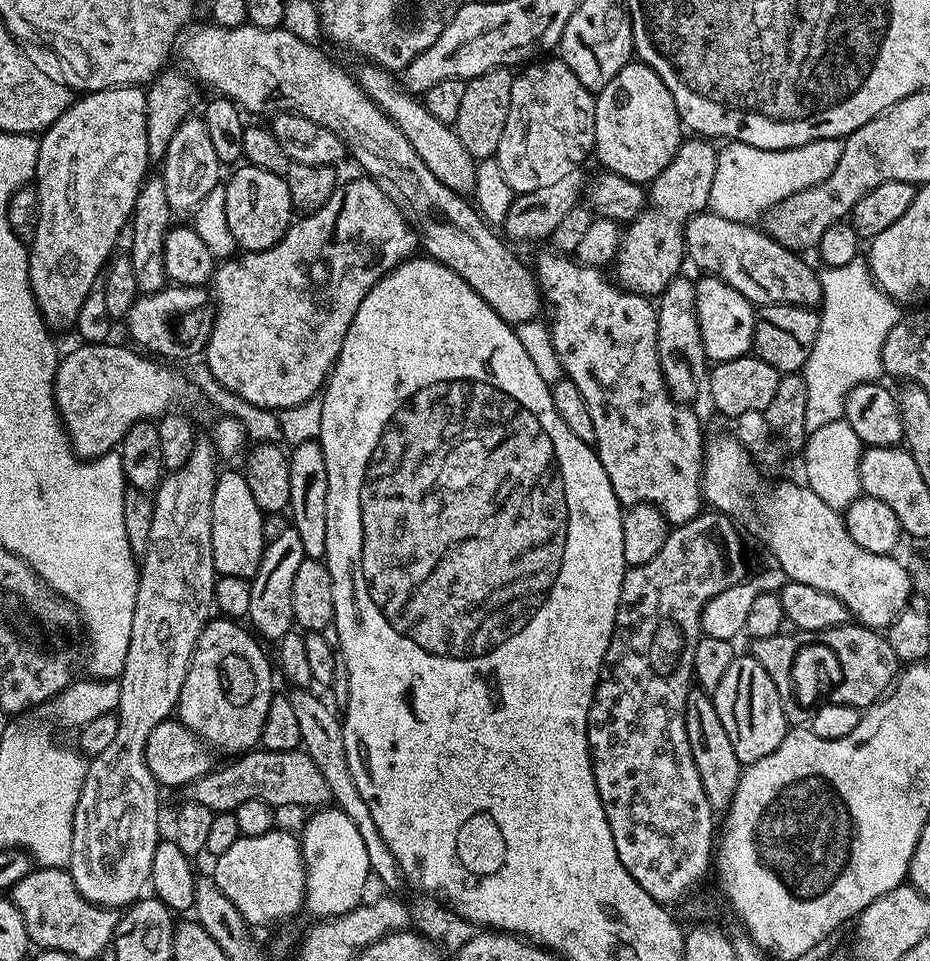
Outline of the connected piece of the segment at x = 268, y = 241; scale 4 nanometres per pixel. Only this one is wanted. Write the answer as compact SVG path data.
M251 166L243 167L237 167L235 169L237 172L229 178L228 184L226 180L223 185L226 194L226 222L230 225L230 234L234 234L237 249L243 250L245 253L261 252L277 244L288 233L289 224L293 223L294 209L290 202L290 190L287 179L279 172Z

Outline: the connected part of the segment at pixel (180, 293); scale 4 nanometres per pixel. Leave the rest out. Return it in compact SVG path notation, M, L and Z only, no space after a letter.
M165 286L161 292L149 292L136 299L134 306L130 306L126 323L133 345L141 344L136 346L149 348L144 350L153 357L176 362L172 360L179 356L199 357L203 353L210 338L213 315L214 308L207 287Z

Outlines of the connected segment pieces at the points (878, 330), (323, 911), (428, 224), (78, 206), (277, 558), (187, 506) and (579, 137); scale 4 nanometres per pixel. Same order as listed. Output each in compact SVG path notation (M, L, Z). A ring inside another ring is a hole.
M856 259L841 268L827 269L826 275L826 304L828 300L828 312L820 312L820 329L818 330L818 342L814 342L814 350L810 358L806 358L802 369L802 375L806 382L806 426L805 433L821 429L835 420L844 419L844 407L850 390L859 384L870 384L881 379L884 372L882 362L882 346L886 346L886 334L894 330L894 326L902 318L901 305L876 285L876 279L872 277L872 270L863 259Z
M325 806L313 811L312 816L304 824L304 833L299 833L300 849L304 855L304 873L306 886L304 887L304 908L312 918L327 918L341 916L354 910L365 899L364 887L370 880L371 866L367 858L365 843L358 834L357 827L350 818L337 806Z
M205 22L201 28L195 28L179 41L178 56L180 52L180 60L184 63L183 71L191 76L197 85L205 89L213 88L213 93L235 100L245 113L296 112L299 116L310 118L310 122L318 122L318 126L326 126L326 130L338 134L338 138L347 144L351 159L356 159L368 171L365 173L376 181L377 186L398 207L404 209L422 241L423 251L431 259L454 270L454 274L458 274L458 278L462 278L462 282L466 282L466 286L470 286L470 290L474 290L478 298L485 300L507 324L524 324L527 320L535 320L541 315L542 297L533 269L529 265L527 268L507 248L509 245L499 235L496 237L492 233L495 232L493 225L489 224L461 193L450 190L450 186L438 182L438 178L430 174L426 162L418 158L418 150L410 146L410 138L406 138L406 134L398 130L393 120L361 90L350 72L339 68L322 49L315 48L318 47L315 43L296 37L283 26L262 30L247 23L237 28L219 28L216 24Z
M125 86L122 88L103 88L101 92L89 92L81 95L81 97L81 100L80 97L73 99L72 105L39 137L40 149L38 150L38 166L36 167L34 187L38 194L40 213L38 214L38 230L28 248L28 277L38 310L44 316L45 324L52 330L57 330L56 328L71 329L75 325L78 310L86 299L86 294L90 294L90 286L94 286L94 282L101 279L110 257L117 251L116 243L120 240L120 231L123 228L125 231L126 225L131 221L134 202L138 198L138 190L144 185L144 181L150 172L150 169L148 169L150 167L148 147L146 146L147 91L140 86Z
M289 526L282 530L279 538L265 543L262 562L250 581L250 606L246 617L247 623L254 629L257 637L265 641L268 639L272 640L271 642L278 642L293 631L296 622L292 601L294 574L298 574L298 566L302 566L304 559L306 557L302 550L302 538L298 538L298 530L294 527Z
M197 439L190 450L190 458L186 458L181 468L171 469L152 496L154 522L150 526L150 542L139 565L134 630L130 630L130 650L126 650L126 662L118 677L121 686L118 734L114 734L110 746L106 746L102 754L88 760L86 782L82 782L82 794L74 810L74 838L67 871L72 874L74 886L78 886L78 894L99 908L123 910L145 895L150 884L150 862L154 862L154 850L162 839L159 824L162 788L154 774L150 774L150 766L146 766L144 751L146 738L150 738L154 726L177 711L182 682L186 682L196 643L214 612L213 596L218 579L212 549L212 499L218 475L216 464L218 453L211 439Z
M546 58L529 63L513 77L510 92L510 111L502 139L494 159L502 170L513 193L532 193L545 186L552 186L563 178L579 171L587 156L593 153L596 145L594 138L594 110L596 99L591 89L582 86L572 70L559 58Z

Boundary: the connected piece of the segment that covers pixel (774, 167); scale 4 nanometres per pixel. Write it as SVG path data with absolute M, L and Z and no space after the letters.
M815 140L806 146L787 148L781 152L771 152L749 144L735 142L725 143L723 147L716 154L714 186L710 186L708 208L722 218L741 222L759 221L762 214L767 213L768 209L779 204L781 200L792 193L800 192L803 188L815 188L830 175L834 166L838 166L838 158L842 158L842 150L844 149L843 143L839 140Z

